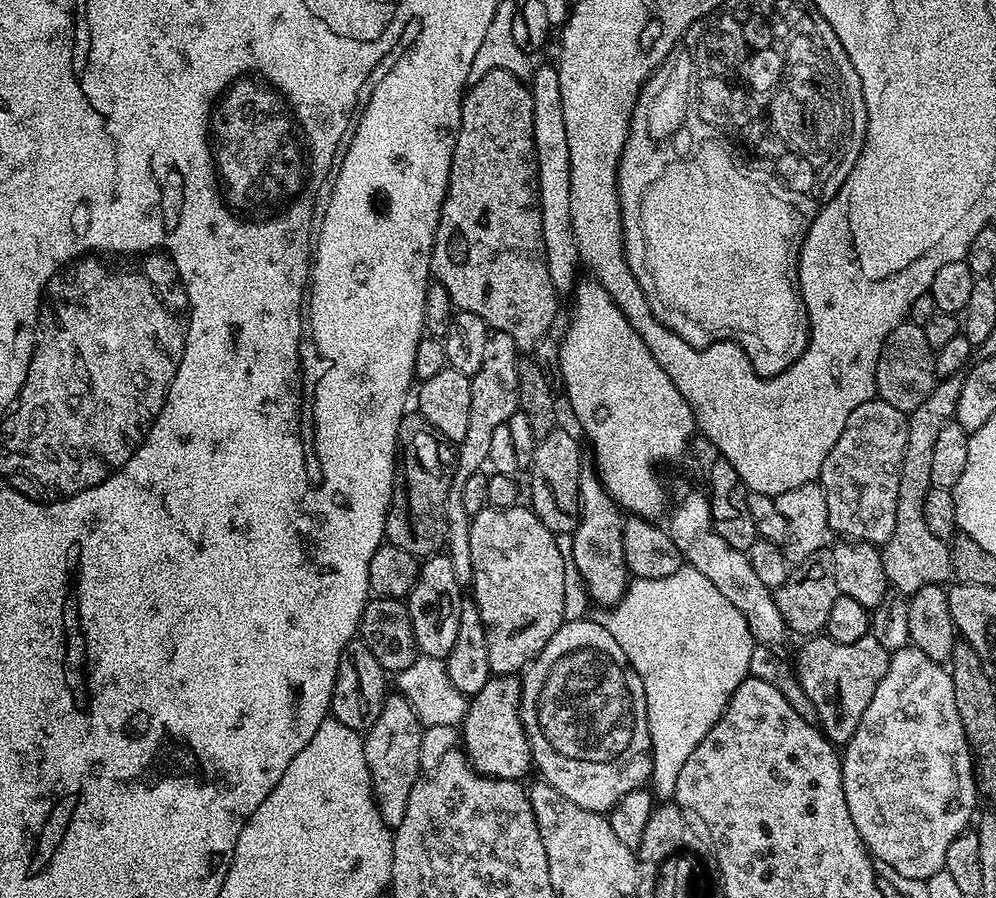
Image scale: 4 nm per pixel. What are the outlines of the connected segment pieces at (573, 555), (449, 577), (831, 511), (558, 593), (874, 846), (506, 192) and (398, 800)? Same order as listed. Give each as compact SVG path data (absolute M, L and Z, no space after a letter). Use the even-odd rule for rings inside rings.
M584 458L580 461L578 478L580 494L580 521L570 534L570 564L580 575L580 580L588 584L588 592L603 606L611 606L624 596L630 583L630 573L626 566L626 550L624 549L624 521L620 505L610 498L606 486L596 469L596 461Z
M433 554L420 564L418 578L409 590L406 603L410 614L410 626L414 626L414 642L421 656L444 660L458 638L458 618L462 585L454 578L454 566L447 554Z
M879 398L867 400L849 414L846 426L827 454L818 477L826 494L827 517L830 518L833 533L845 539L877 546L883 545L890 538L897 518L898 485L901 482L907 433L907 415Z
M517 506L514 508L489 508L485 507L477 516L471 517L470 520L470 562L472 563L472 582L470 585L470 596L471 599L475 600L476 605L478 606L478 614L482 618L482 622L484 623L484 630L486 632L486 651L490 658L490 670L492 671L492 675L494 676L510 676L513 674L520 674L527 669L528 665L532 663L533 660L535 660L536 655L539 654L539 652L544 649L546 646L546 642L550 642L550 638L554 638L554 634L556 631L564 625L565 619L566 619L566 613L564 613L564 603L568 600L568 572L570 576L570 568L569 565L566 563L566 552L564 549L564 552L562 549L560 549L560 544L558 541L557 533L552 532L551 530L542 523L542 521L539 520L539 518L536 516L536 513L532 511L531 507L528 506Z
M907 646L893 651L888 657L888 669L874 690L874 698L870 698L870 706L866 706L866 714L862 714L862 722L858 722L858 730L854 730L854 738L842 748L842 778L846 806L850 810L850 818L854 818L854 826L868 847L869 853L876 860L886 862L886 866L894 866L898 874L906 874L906 878L928 880L934 874L945 869L946 850L950 850L950 842L958 838L958 834L969 831L972 811L976 808L978 793L976 791L976 769L972 763L972 751L966 742L966 730L962 730L962 717L958 715L958 705L954 702L954 682L951 671L945 665L934 662L934 658L926 658L922 650Z
M494 69L483 75L477 84L471 85L464 93L464 101L460 107L460 129L456 135L456 145L450 166L450 178L444 205L440 211L438 230L432 247L431 275L435 283L446 286L446 294L450 294L453 305L459 311L478 314L488 323L492 332L510 334L514 338L517 349L532 350L543 336L553 331L552 323L556 320L556 303L558 297L554 290L554 282L550 282L550 270L546 270L546 246L542 242L542 210L540 209L540 191L538 190L538 162L534 146L534 102L531 87L523 79L508 70Z
M399 694L385 695L384 705L364 736L364 753L372 779L372 797L378 814L388 828L395 830L406 814L406 802L410 802L410 790L422 775L420 747L424 744L425 725L416 717L414 706Z

